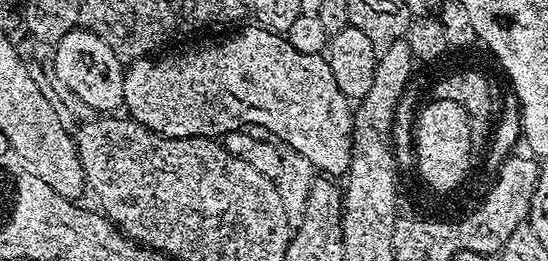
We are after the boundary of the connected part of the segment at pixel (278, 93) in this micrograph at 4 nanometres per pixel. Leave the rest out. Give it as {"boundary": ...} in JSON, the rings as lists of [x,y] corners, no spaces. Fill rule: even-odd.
{"boundary":[[[252,25],[245,29],[240,28],[236,37],[231,37],[225,40],[221,45],[213,47],[205,47],[195,53],[189,53],[181,59],[171,61],[151,61],[155,60],[149,57],[139,58],[132,62],[125,71],[124,79],[124,108],[129,109],[128,113],[134,120],[139,121],[143,126],[149,130],[153,130],[164,137],[210,137],[217,139],[222,137],[225,133],[238,132],[239,128],[245,125],[257,125],[264,127],[264,132],[270,136],[277,136],[282,144],[287,143],[287,147],[299,154],[303,154],[309,158],[310,163],[314,165],[316,170],[323,169],[331,177],[344,176],[349,170],[349,161],[351,157],[351,143],[353,133],[353,105],[351,100],[344,95],[343,91],[337,86],[337,80],[333,76],[333,71],[329,65],[328,60],[321,55],[305,54],[297,51],[291,41],[282,34],[274,33],[270,29],[266,29],[260,25]]]}

